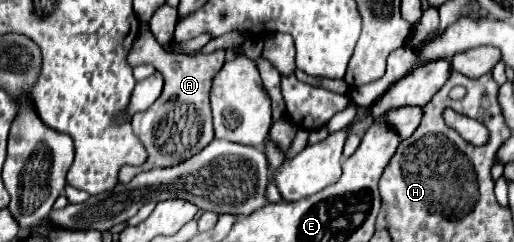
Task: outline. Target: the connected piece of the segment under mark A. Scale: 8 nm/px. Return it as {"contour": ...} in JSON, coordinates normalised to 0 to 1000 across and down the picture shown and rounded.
{"contour":[[[276,103],[265,178],[249,227],[253,260],[292,260],[319,310],[319,368],[311,401],[276,467],[257,483],[257,525],[268,574],[288,616],[288,665],[272,690],[237,690],[230,715],[230,756],[249,756],[276,707],[292,707],[304,690],[339,690],[358,674],[362,657],[389,632],[412,574],[412,467],[409,467],[409,360],[420,293],[436,269],[436,211],[416,211],[409,227],[327,227],[300,145],[292,136],[288,103]]]}

